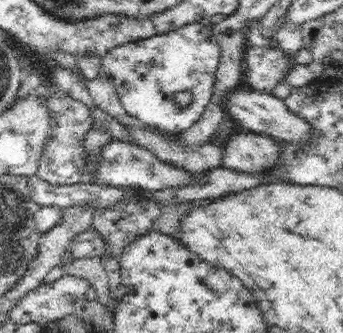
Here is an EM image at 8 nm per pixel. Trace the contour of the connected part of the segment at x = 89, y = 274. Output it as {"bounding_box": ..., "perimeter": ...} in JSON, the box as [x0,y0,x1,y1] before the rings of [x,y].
{"bounding_box":[64,257,117,314],"perimeter":[[[101,257],[76,259],[72,265],[64,267],[67,274],[76,275],[86,280],[89,286],[95,289],[97,294],[96,299],[101,304],[105,304],[110,313],[113,314],[117,302],[114,299],[113,291],[108,287],[109,277],[103,262],[101,262]]]}

